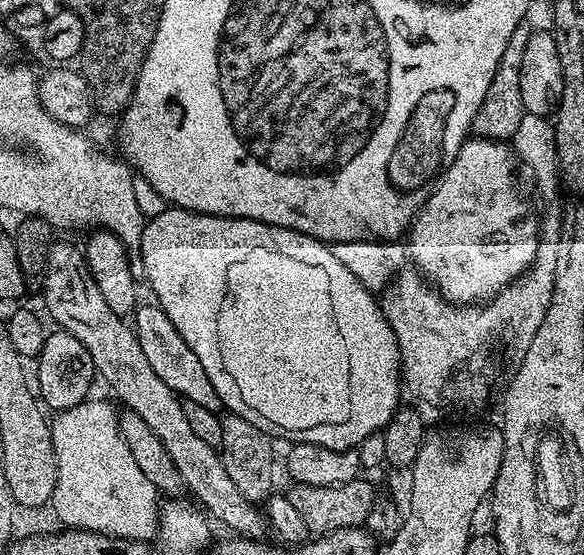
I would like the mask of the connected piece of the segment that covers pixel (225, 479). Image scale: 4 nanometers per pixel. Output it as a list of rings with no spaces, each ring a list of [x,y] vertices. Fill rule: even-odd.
[[[55,241],[48,252],[45,282],[46,310],[54,317],[53,325],[76,336],[88,348],[97,377],[103,378],[114,389],[113,397],[119,403],[122,401],[121,405],[125,409],[136,412],[136,416],[140,416],[140,420],[144,420],[144,424],[148,424],[148,428],[160,436],[160,442],[164,448],[168,448],[168,456],[172,456],[172,464],[176,464],[180,472],[183,487],[194,493],[193,501],[215,523],[223,522],[230,529],[227,531],[244,538],[265,539],[268,524],[263,513],[232,484],[219,451],[204,444],[204,440],[192,432],[178,395],[168,388],[168,384],[164,384],[164,380],[160,380],[160,376],[156,376],[156,372],[152,372],[133,329],[122,316],[108,308],[86,263],[85,253],[70,242]]]

